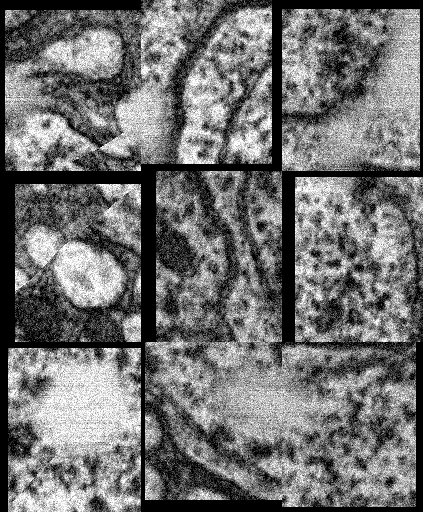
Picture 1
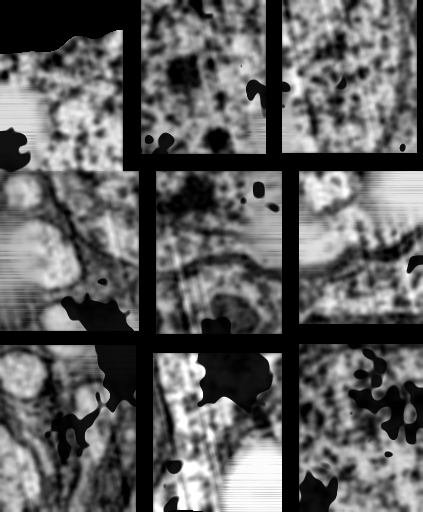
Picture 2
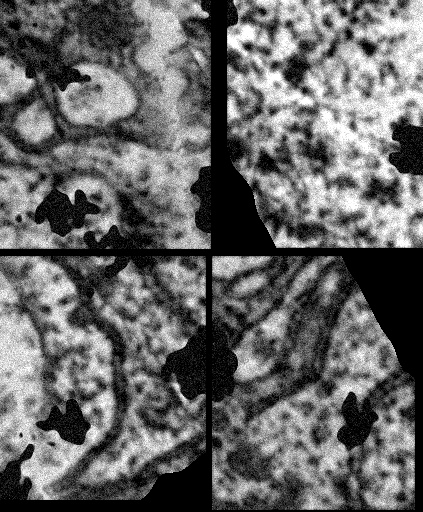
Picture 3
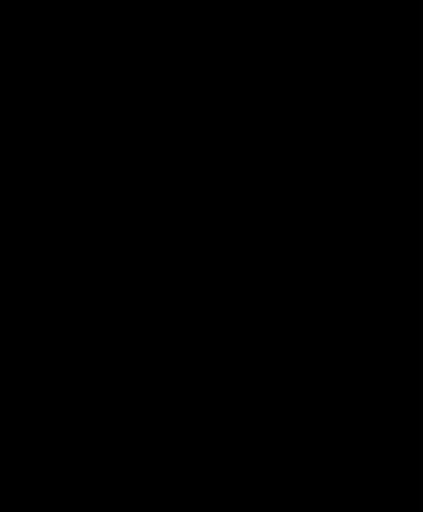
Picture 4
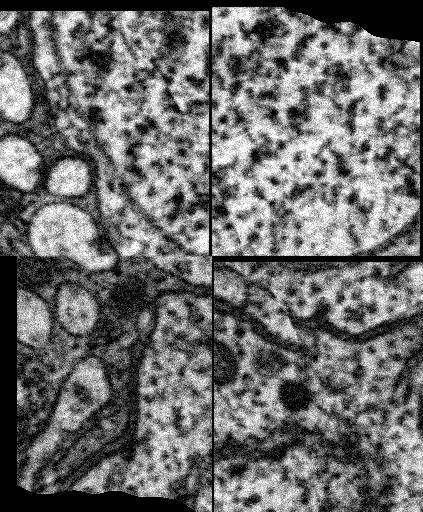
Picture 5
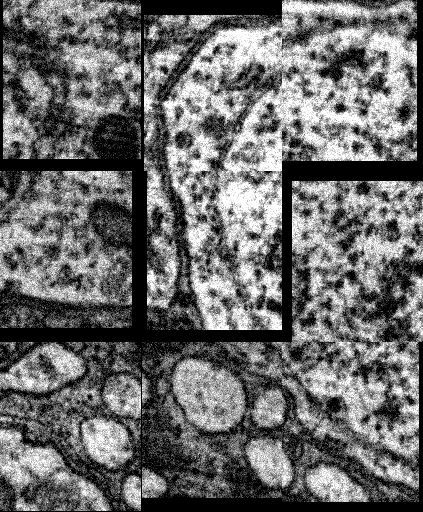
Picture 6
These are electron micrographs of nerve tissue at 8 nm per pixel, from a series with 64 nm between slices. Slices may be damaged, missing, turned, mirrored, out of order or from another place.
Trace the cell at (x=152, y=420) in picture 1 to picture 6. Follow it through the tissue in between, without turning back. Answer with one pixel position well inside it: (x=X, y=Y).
(x=271, y=408)

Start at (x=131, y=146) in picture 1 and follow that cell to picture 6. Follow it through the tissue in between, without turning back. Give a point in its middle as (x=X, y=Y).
(x=104, y=440)

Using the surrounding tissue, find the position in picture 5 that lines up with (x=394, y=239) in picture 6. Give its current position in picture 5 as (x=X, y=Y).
(x=269, y=86)

